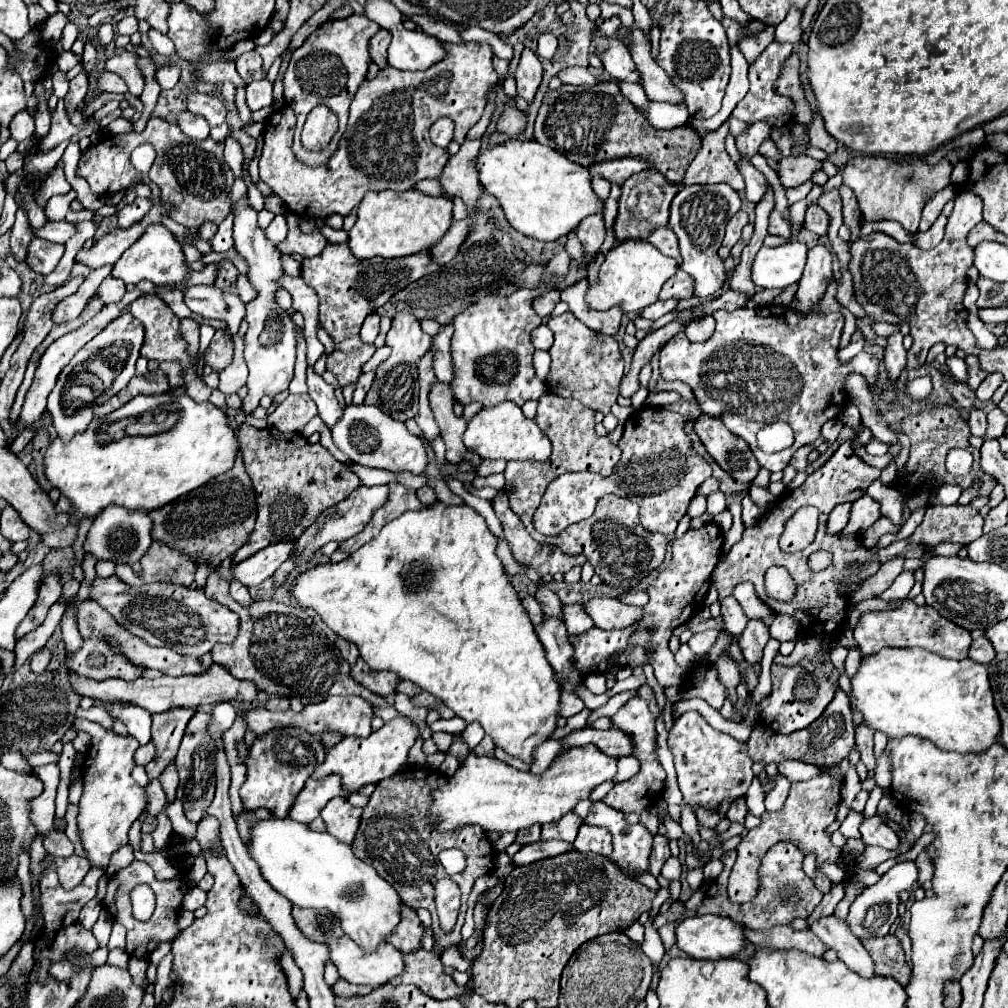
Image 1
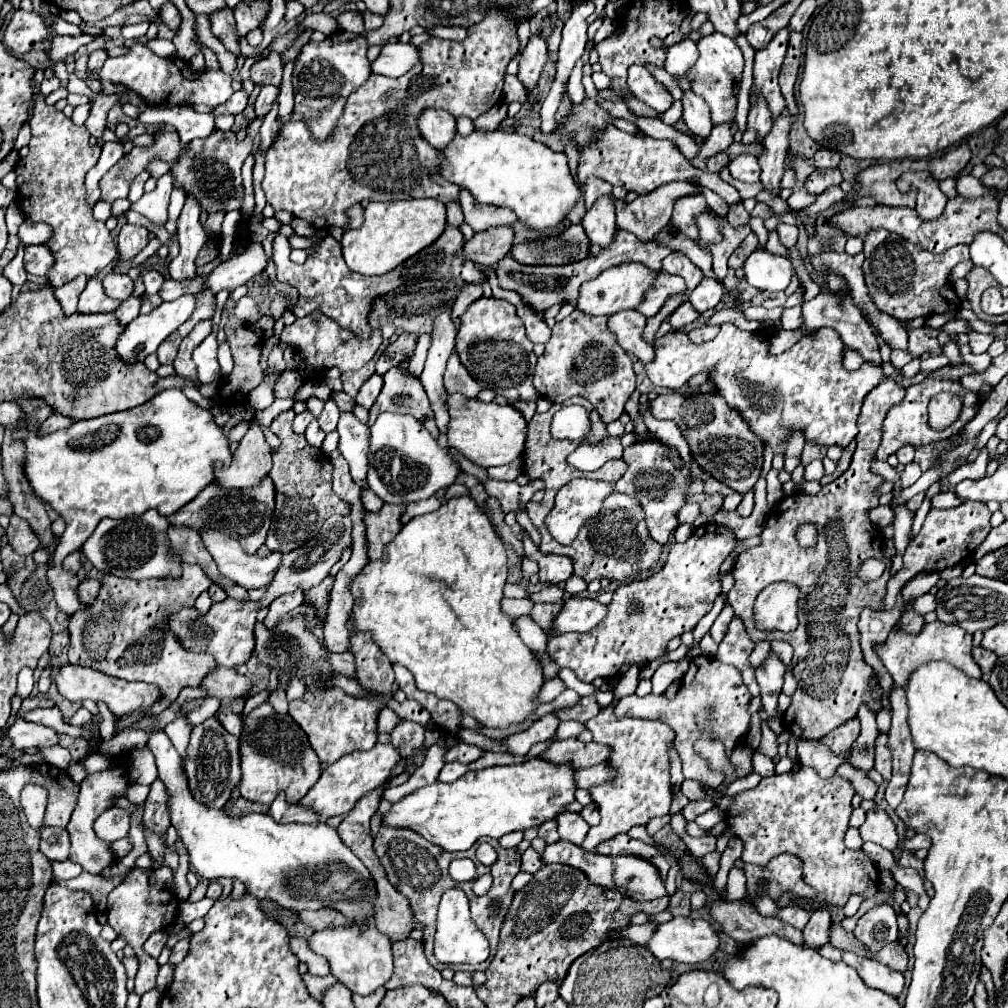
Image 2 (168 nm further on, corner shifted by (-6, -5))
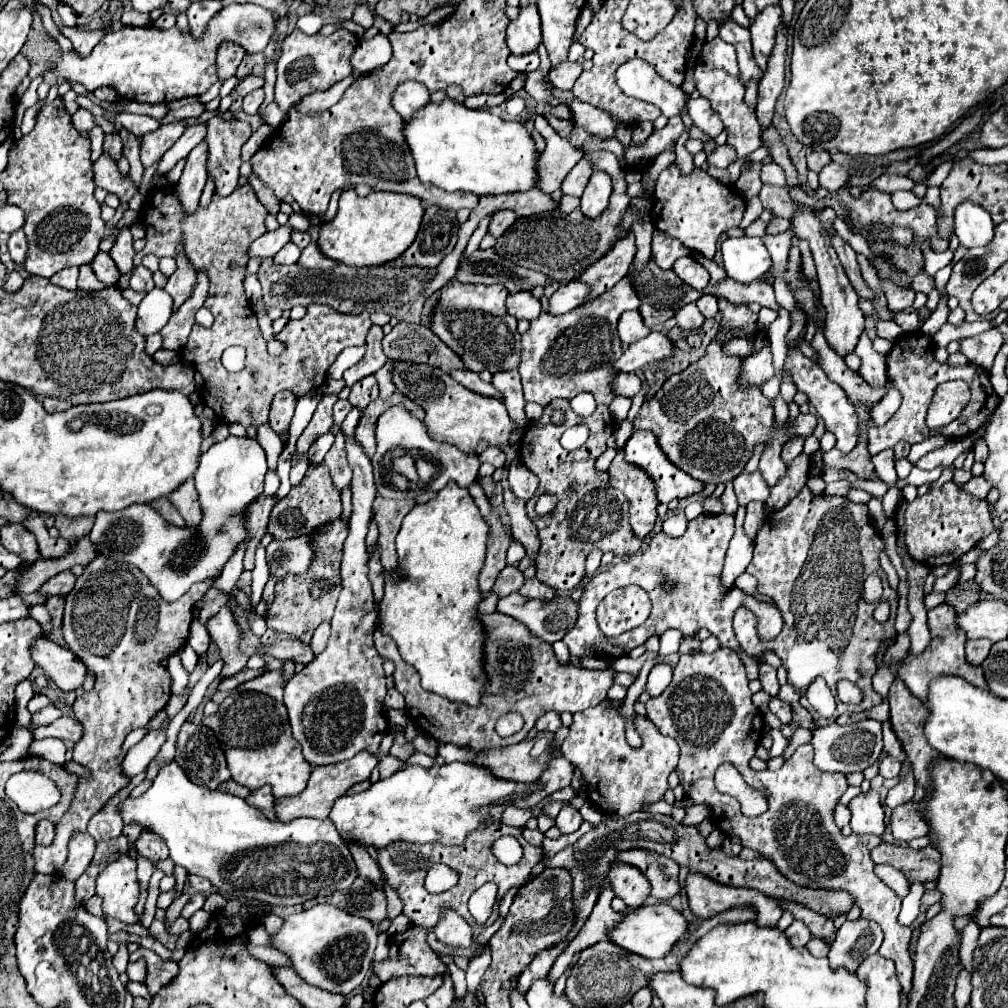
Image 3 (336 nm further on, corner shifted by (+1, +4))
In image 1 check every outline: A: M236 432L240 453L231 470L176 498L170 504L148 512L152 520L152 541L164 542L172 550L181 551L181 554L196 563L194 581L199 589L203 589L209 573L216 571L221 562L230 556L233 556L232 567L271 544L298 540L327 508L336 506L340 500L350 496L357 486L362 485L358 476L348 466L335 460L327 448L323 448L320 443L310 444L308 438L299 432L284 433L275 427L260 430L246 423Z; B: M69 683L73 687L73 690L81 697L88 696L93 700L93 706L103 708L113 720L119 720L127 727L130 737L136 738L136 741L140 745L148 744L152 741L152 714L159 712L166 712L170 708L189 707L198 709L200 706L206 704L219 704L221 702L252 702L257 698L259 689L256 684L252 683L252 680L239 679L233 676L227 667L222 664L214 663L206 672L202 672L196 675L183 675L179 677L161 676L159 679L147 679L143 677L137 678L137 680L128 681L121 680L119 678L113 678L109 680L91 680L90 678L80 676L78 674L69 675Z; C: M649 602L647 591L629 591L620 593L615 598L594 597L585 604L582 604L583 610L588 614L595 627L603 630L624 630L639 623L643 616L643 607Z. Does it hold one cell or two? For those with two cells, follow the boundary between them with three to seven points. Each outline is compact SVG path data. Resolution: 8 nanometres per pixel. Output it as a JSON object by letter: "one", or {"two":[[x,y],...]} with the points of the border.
{"A":{"two":[[240,452],[242,466],[255,494],[255,521],[246,541],[233,555]]},"B":{"two":[[92,699],[99,697],[129,701],[144,707],[151,715]]},"C":{"two":[[617,596],[625,603],[642,607]]}}

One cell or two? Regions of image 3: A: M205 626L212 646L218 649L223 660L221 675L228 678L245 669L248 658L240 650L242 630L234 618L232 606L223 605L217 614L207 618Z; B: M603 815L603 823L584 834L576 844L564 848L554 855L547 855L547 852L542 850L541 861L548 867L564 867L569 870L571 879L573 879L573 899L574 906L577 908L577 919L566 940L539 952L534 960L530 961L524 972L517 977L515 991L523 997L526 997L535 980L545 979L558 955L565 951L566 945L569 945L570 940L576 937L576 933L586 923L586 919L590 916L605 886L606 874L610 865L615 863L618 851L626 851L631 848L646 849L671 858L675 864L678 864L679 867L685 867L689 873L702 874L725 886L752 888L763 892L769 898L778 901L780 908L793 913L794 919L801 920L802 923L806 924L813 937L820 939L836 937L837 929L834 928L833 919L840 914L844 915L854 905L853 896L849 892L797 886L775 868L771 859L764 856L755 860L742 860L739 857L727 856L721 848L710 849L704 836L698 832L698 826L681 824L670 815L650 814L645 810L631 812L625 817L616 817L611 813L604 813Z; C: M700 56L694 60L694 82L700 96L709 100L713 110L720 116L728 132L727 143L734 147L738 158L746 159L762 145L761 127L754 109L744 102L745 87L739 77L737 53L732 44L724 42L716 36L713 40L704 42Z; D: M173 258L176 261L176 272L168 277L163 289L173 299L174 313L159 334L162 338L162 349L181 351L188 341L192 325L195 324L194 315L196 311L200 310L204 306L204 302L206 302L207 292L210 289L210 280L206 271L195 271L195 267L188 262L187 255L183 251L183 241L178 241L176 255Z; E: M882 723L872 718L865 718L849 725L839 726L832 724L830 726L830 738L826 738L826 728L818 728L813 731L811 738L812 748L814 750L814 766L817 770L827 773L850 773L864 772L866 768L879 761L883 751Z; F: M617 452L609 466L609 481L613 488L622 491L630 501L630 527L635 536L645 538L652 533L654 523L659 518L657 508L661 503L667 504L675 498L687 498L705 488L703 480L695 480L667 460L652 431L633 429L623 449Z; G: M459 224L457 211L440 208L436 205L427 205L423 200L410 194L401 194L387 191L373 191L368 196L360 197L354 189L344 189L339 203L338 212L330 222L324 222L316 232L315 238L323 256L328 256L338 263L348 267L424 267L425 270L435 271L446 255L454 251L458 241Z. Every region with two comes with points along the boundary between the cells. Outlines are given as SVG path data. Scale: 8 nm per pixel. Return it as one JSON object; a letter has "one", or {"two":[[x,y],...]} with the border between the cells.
{"A":"one","B":{"two":[[779,903],[782,900],[796,901],[832,919]]},"C":"one","D":{"two":[[197,271],[189,296],[174,312]]},"E":"one","F":{"two":[[623,448],[625,459],[639,466],[653,480],[657,499],[661,502]]},"G":{"two":[[426,206],[414,239],[400,255],[383,265]]}}

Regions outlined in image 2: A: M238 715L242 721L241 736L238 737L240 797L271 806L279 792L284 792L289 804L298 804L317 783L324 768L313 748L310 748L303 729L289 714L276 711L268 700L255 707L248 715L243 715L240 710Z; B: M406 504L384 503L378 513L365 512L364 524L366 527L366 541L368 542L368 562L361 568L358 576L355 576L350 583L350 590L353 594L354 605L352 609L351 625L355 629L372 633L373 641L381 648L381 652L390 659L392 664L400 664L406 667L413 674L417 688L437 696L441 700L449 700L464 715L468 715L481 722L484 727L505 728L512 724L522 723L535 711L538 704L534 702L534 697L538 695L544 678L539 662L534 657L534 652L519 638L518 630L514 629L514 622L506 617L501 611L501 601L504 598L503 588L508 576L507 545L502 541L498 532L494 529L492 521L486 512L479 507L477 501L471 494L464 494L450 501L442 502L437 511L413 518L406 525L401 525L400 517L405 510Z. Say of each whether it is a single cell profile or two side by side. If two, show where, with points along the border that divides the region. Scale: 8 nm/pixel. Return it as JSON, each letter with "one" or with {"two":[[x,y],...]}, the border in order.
{"A":"one","B":{"two":[[402,525],[385,546],[385,557],[383,559],[368,560]]}}

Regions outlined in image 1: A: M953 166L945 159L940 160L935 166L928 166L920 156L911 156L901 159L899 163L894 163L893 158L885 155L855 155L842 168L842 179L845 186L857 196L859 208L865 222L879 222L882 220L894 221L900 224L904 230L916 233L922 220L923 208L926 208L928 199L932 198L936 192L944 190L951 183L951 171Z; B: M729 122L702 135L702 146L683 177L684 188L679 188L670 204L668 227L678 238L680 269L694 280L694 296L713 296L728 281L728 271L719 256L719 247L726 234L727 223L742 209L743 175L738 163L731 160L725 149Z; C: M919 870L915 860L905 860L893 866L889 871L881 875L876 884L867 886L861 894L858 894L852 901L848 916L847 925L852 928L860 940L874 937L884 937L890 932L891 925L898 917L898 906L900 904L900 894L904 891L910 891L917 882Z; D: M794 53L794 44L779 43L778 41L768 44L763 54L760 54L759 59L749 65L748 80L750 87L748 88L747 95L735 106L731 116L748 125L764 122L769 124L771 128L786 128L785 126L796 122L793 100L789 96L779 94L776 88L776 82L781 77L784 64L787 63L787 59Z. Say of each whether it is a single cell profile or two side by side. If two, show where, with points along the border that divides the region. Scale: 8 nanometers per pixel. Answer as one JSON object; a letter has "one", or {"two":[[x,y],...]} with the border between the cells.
{"A":"one","B":{"two":[[684,185],[723,182],[741,194]]},"C":"one","D":"one"}

